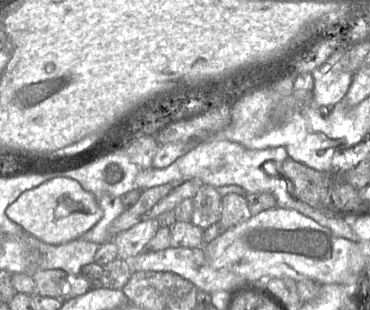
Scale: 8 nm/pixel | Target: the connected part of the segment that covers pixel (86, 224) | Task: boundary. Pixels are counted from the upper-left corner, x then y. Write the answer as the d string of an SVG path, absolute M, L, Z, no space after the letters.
M57 177L24 191L7 207L6 214L30 235L47 244L59 245L81 238L101 220L103 210L94 195L86 191L78 181Z

